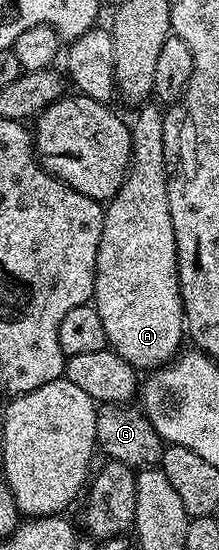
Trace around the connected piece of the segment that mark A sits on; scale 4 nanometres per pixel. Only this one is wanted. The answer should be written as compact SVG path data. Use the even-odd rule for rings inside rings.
M144 103L136 111L140 112L136 114L135 121L132 119L129 124L131 166L127 170L127 178L119 193L105 204L93 297L93 307L97 310L97 314L101 314L101 326L105 326L108 345L118 356L125 357L137 370L144 370L143 368L154 370L171 363L180 351L179 343L185 340L177 242L173 234L173 218L169 214L167 193L164 113L154 103L152 104Z

